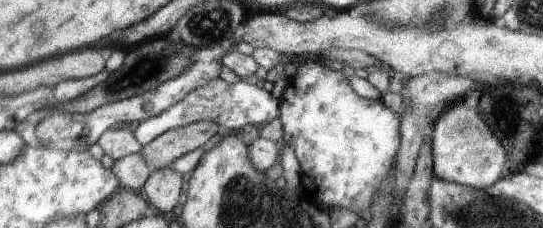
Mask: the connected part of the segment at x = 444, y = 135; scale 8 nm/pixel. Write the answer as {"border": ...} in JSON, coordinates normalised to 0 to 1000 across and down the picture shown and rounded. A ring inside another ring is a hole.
{"border":[[[847,443],[834,452],[803,522],[794,557],[792,601],[801,781],[891,833],[926,776],[934,671],[901,575],[878,478],[856,478]]]}

